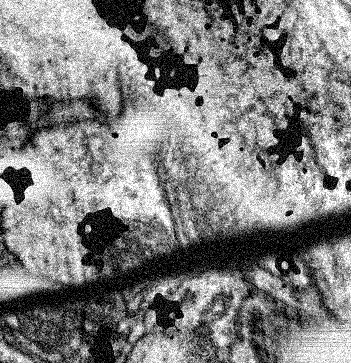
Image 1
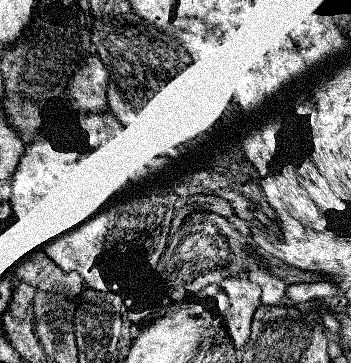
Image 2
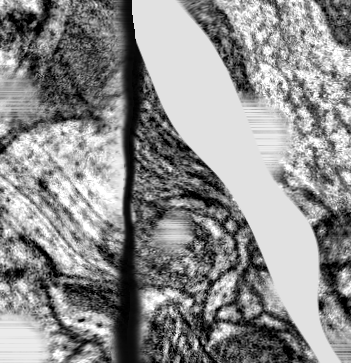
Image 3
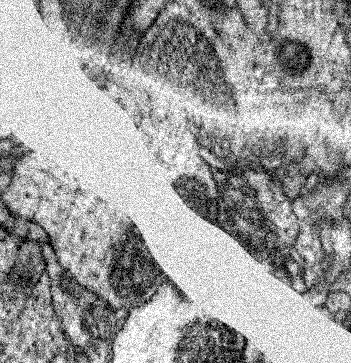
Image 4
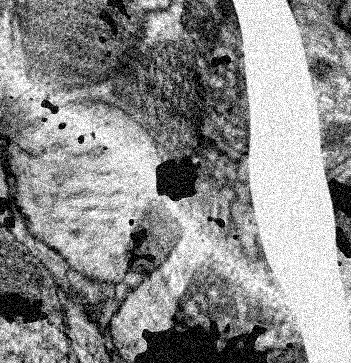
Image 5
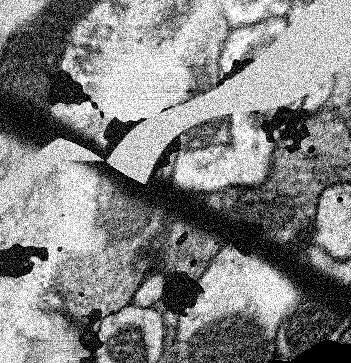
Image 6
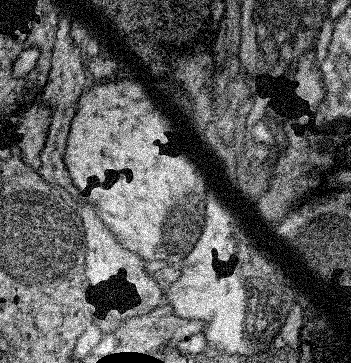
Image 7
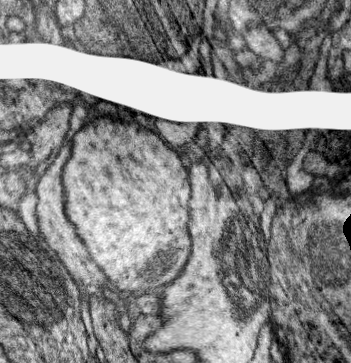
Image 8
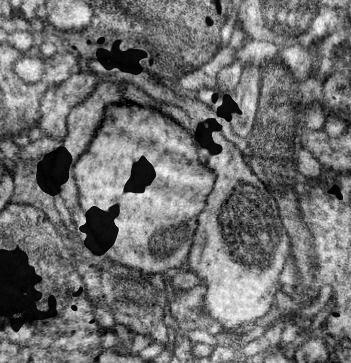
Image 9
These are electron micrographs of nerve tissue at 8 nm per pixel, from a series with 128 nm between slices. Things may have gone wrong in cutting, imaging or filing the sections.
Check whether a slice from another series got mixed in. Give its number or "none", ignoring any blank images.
6

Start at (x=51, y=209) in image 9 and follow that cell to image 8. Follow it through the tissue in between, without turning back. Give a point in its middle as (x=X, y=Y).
(x=9, y=188)

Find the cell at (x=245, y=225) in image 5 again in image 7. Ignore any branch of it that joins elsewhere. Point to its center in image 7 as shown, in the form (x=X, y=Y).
(x=310, y=156)

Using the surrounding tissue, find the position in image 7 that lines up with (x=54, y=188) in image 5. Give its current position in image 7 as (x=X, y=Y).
(x=90, y=160)

